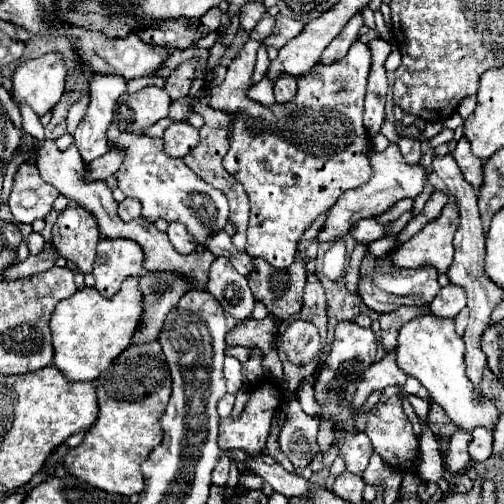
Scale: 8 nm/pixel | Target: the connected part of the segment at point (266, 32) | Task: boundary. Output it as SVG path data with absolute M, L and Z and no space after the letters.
M266 14L266 16L264 16L260 22L258 22L258 26L256 26L256 28L250 32L250 38L263 41L266 36L270 36L272 28L274 28L274 18L272 18L270 14Z

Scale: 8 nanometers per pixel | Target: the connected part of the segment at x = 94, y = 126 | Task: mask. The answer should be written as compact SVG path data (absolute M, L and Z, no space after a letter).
M94 74L90 80L90 106L80 126L74 132L74 142L80 150L84 162L96 160L110 150L110 140L106 136L114 106L118 98L126 92L126 80L118 74Z

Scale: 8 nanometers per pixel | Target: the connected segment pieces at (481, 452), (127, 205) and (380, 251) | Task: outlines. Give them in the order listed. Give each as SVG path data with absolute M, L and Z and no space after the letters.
M474 428L472 432L472 440L468 442L468 454L474 460L486 460L488 456L492 456L492 432L488 428Z
M124 198L118 206L118 216L126 222L140 218L140 212L142 212L142 204L138 204L138 200L134 198Z
M397 235L387 236L380 240L376 240L368 246L366 250L366 256L374 256L374 258L380 258L381 255L388 253L389 250L395 247L397 241Z

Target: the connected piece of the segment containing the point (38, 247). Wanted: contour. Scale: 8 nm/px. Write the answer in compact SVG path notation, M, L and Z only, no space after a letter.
M32 232L30 236L28 236L28 248L30 248L30 254L40 254L42 250L44 250L44 238L42 238L42 234L38 234L38 232Z

